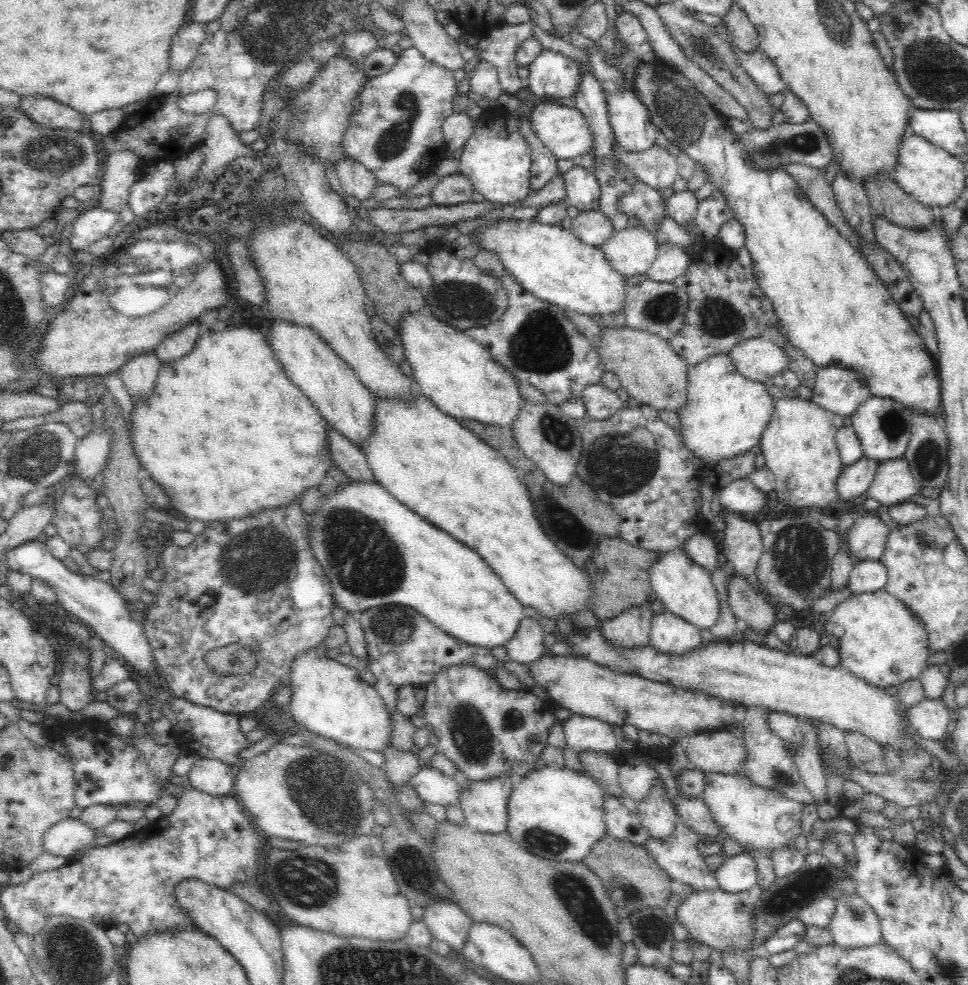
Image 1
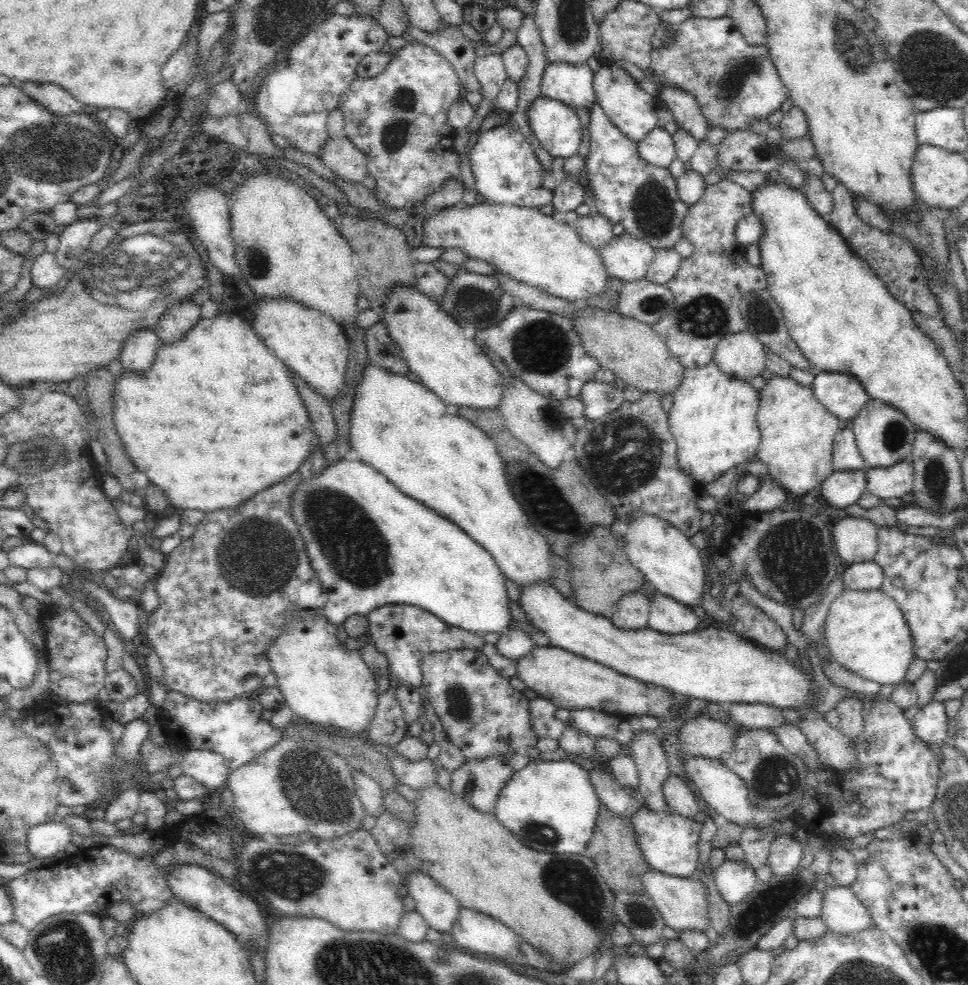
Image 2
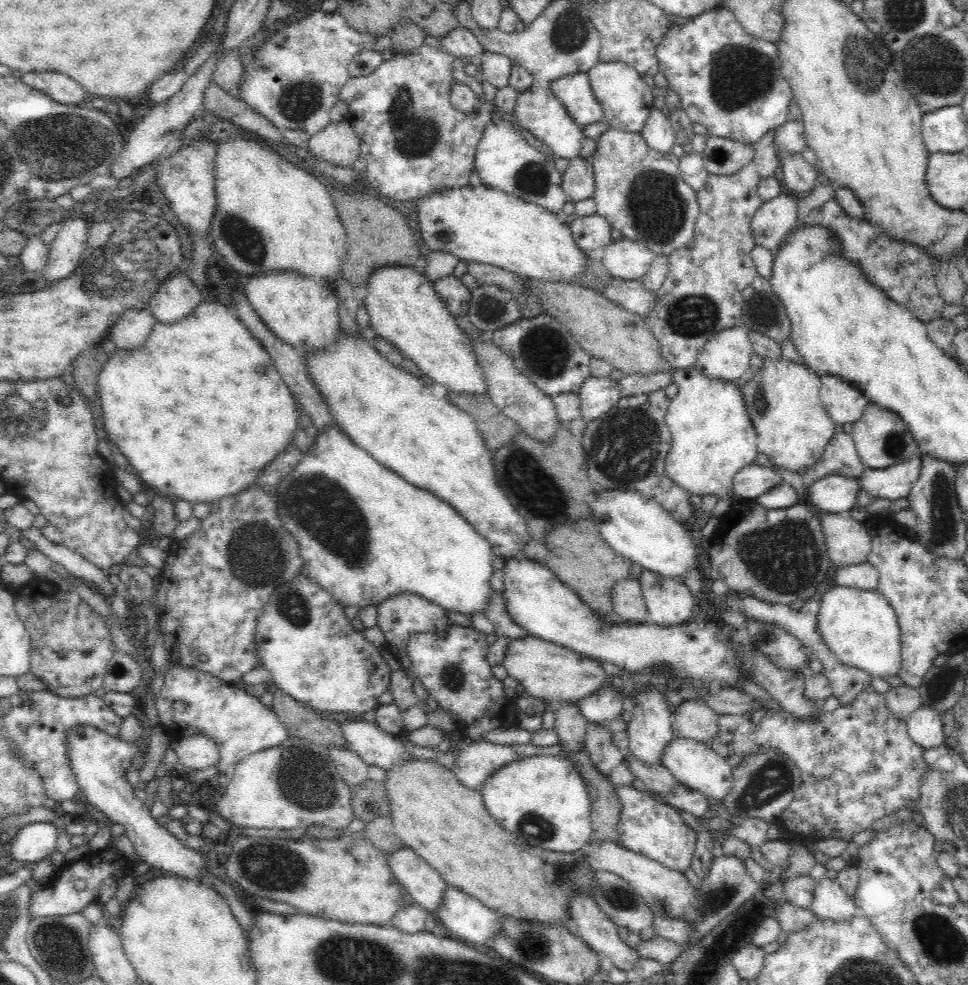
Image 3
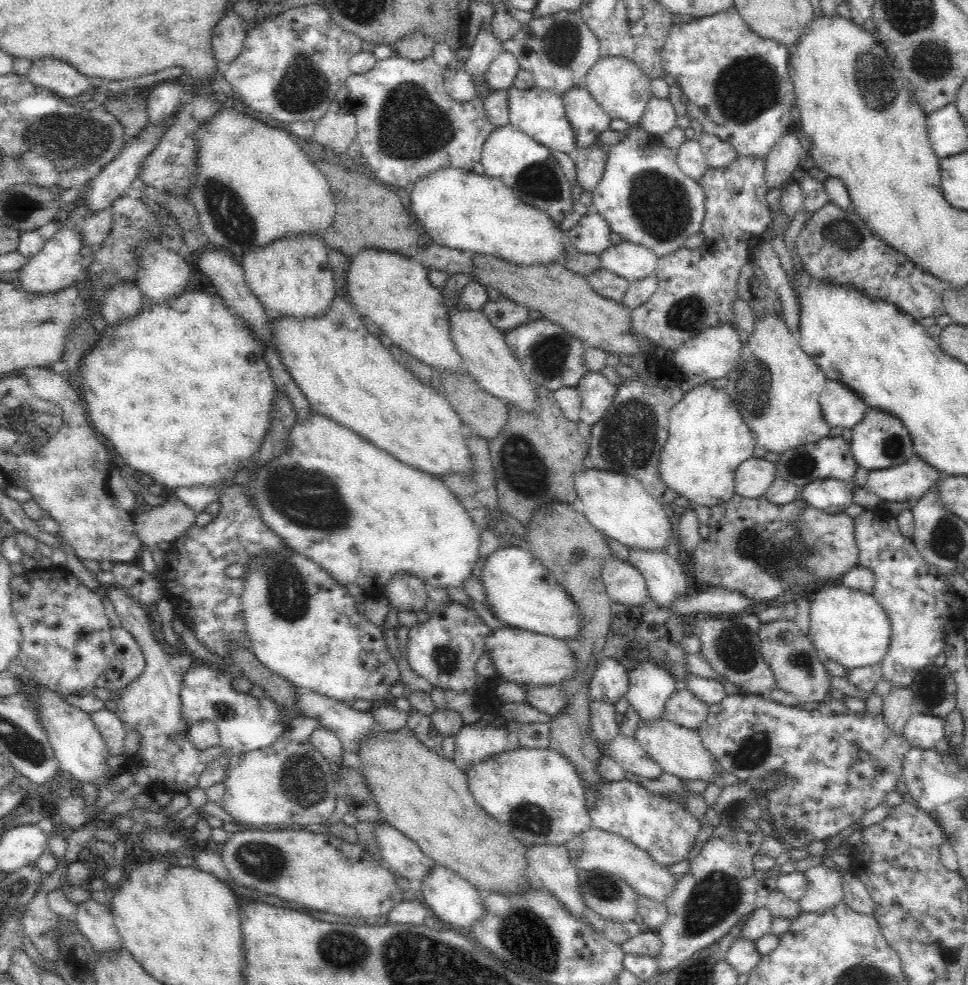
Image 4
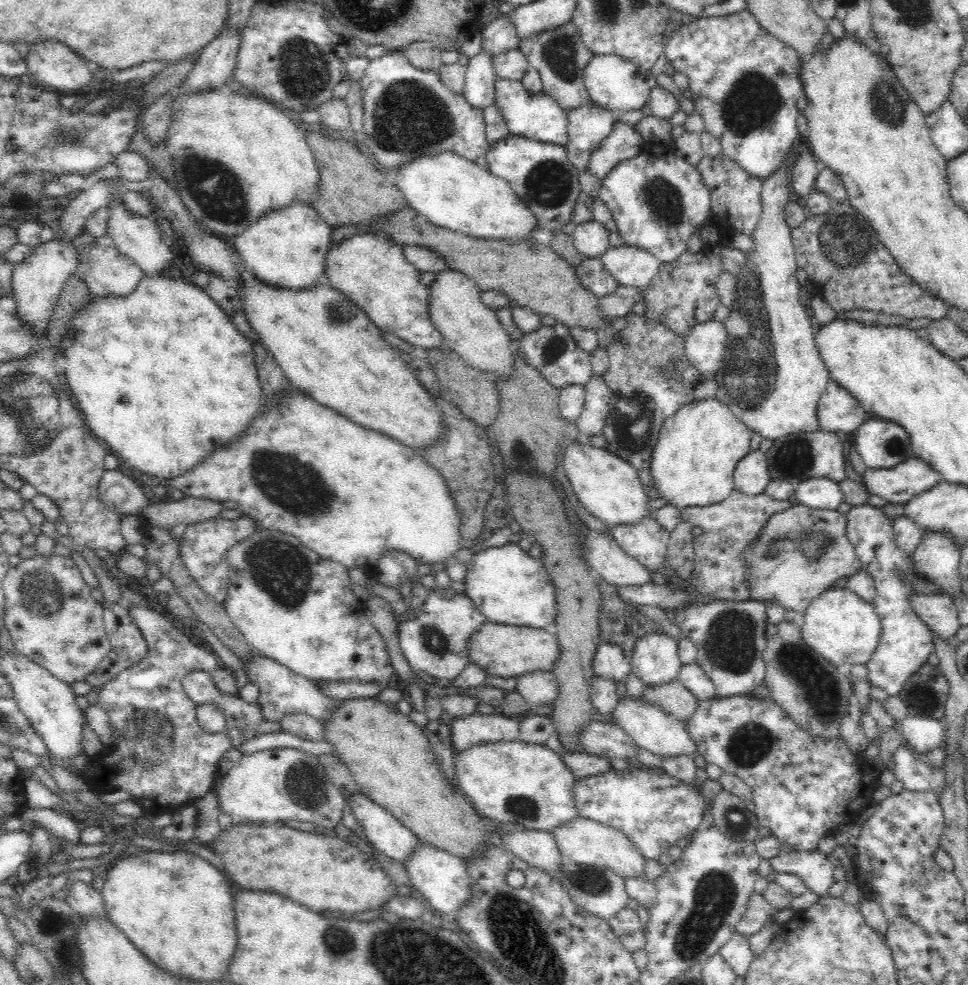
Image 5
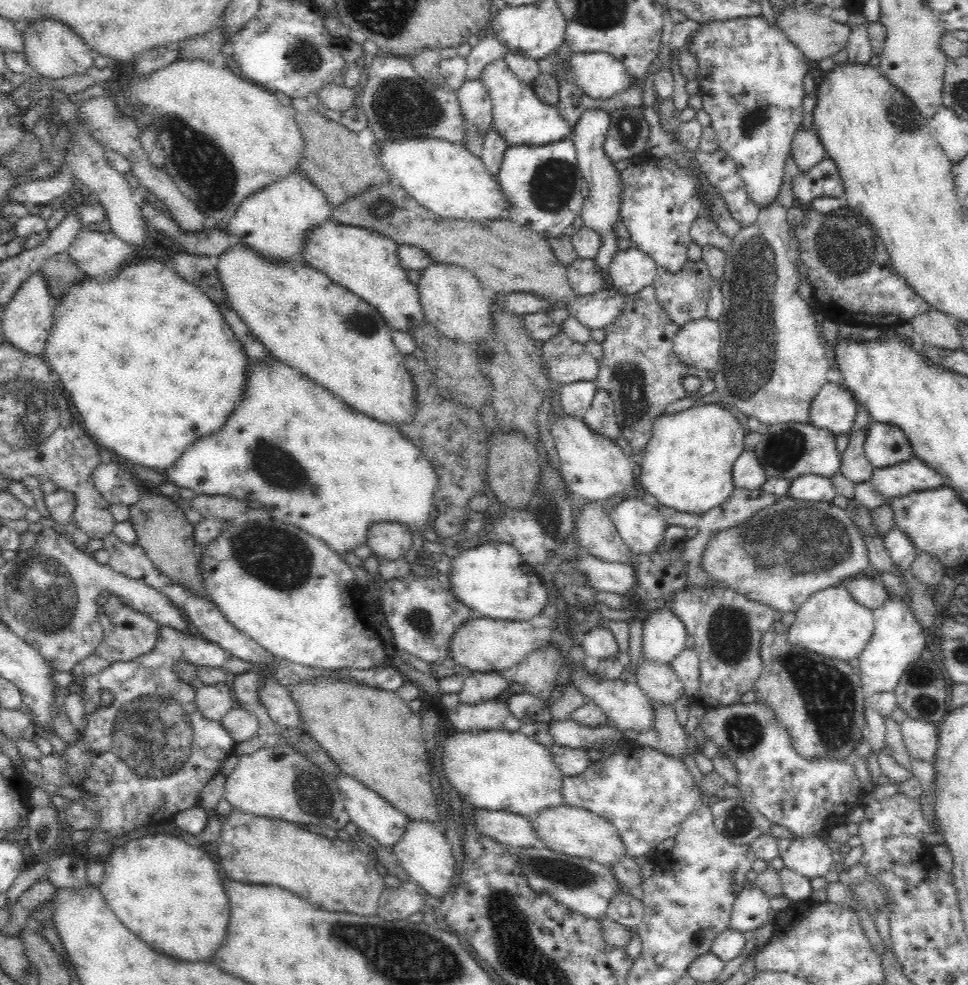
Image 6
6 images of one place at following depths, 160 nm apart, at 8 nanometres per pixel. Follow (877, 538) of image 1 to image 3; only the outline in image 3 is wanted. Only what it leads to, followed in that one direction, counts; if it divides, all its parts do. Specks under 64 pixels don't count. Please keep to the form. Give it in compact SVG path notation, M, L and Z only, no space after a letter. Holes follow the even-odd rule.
M847 513L820 514L820 522L834 568L866 562L872 543L862 522Z

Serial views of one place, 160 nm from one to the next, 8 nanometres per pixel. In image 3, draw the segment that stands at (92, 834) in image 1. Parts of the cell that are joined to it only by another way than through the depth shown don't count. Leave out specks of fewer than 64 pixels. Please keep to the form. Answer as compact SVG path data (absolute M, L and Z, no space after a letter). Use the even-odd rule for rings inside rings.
M52 822L26 824L11 839L9 856L22 865L33 866L49 855L56 855L56 840L59 829Z

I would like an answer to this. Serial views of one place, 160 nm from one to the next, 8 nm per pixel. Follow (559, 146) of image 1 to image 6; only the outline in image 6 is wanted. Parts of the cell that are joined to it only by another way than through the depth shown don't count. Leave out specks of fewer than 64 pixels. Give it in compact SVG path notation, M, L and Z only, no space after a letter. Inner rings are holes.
M503 58L486 65L481 79L493 102L494 127L509 146L543 146L570 136L570 124L566 123L555 105L542 102L529 84L522 82L508 69Z

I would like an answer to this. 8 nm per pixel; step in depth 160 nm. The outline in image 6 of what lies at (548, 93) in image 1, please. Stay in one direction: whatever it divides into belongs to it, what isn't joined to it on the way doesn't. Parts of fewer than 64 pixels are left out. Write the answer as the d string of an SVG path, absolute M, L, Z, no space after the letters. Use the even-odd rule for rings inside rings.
M584 110L579 122L576 122L575 126L571 128L570 134L584 184L590 189L590 195L583 201L581 218L583 219L584 225L599 232L602 237L600 252L598 252L598 256L594 259L594 263L596 263L598 269L602 269L602 273L605 274L605 280L607 280L606 287L612 286L612 280L610 280L610 275L608 275L609 265L612 261L612 256L615 256L619 252L616 247L616 239L618 236L612 231L612 226L618 221L618 207L620 207L622 195L620 173L616 171L615 163L606 157L603 148L610 123L611 116L605 110Z

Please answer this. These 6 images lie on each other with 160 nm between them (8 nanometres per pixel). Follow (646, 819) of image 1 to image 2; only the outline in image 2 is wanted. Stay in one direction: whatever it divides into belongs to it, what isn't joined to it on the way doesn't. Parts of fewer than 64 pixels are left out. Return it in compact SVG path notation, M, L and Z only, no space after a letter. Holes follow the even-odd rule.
M649 731L638 734L631 742L631 756L639 774L639 792L650 813L668 813L663 793L664 781L670 776L669 763L657 736Z

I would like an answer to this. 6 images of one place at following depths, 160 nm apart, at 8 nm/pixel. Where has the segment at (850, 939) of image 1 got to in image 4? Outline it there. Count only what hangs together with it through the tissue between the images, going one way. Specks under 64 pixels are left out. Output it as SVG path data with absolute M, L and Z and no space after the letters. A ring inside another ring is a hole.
M821 864L807 869L805 875L808 886L799 900L802 912L822 914L844 901L841 870Z

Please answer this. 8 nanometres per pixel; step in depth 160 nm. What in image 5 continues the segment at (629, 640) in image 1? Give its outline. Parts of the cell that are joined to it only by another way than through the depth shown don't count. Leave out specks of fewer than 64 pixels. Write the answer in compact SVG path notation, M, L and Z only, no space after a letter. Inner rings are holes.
M593 533L584 543L587 563L606 587L640 586L654 580L648 569L628 556L612 535Z

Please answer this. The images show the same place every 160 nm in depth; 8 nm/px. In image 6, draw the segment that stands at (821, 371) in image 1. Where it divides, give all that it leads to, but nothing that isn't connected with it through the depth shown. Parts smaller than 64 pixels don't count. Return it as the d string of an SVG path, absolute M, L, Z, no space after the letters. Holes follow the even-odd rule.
M828 380L814 398L810 412L810 423L816 428L831 430L835 435L849 434L857 400L846 387Z

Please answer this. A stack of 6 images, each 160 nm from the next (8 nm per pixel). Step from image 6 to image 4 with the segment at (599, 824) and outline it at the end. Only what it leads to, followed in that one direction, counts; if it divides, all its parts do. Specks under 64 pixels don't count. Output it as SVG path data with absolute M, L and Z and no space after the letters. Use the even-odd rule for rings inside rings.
M590 826L576 838L569 840L565 846L568 849L572 866L582 871L607 872L623 880L642 897L658 903L664 903L671 895L678 879L667 867L658 864L645 850L638 848L626 839L608 831Z

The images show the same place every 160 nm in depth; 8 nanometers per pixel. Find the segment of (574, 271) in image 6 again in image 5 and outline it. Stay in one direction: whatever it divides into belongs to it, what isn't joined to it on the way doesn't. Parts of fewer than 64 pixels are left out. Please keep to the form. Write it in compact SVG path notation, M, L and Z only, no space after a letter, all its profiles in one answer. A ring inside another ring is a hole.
M588 257L582 265L575 268L580 284L598 297L608 296L620 286L616 278L608 273L599 257Z

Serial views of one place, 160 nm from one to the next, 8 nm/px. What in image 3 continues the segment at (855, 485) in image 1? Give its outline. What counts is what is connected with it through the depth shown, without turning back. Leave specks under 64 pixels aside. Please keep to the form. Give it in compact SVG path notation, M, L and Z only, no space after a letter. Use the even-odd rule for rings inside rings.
M828 474L815 480L805 488L806 498L827 513L848 513L844 510L856 508L856 498L861 489L858 478L848 478L842 474Z

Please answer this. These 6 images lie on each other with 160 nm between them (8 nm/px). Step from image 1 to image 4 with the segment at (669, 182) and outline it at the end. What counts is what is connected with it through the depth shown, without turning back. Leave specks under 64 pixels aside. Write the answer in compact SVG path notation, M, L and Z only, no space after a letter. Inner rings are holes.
M652 96L638 126L648 135L662 139L672 128L677 126L676 111L674 111L672 103L667 98Z

